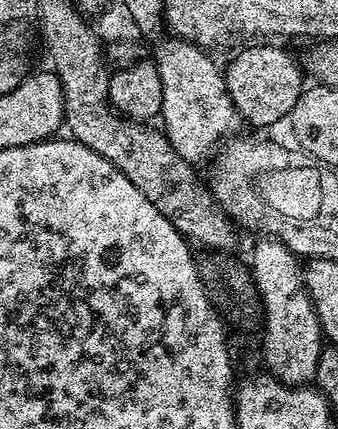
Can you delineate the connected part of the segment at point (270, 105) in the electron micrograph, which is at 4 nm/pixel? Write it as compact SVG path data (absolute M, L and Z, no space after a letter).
M253 43L253 46L250 49L242 48L240 51L242 53L237 53L233 57L233 62L228 66L227 64L224 66L223 72L225 75L225 82L227 83L227 91L231 95L231 103L235 103L235 107L239 111L239 115L241 116L242 122L248 123L249 121L253 125L273 125L276 121L281 121L290 116L292 114L293 108L295 107L295 103L299 100L303 92L303 84L301 85L301 77L303 78L303 65L300 60L297 61L292 57L291 54L288 53L285 49L280 49L280 44L277 43Z

